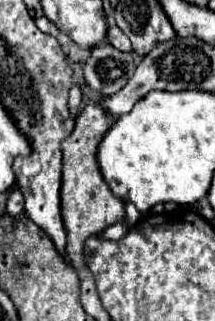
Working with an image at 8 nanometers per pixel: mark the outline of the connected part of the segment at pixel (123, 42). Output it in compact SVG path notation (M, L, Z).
M119 28L107 30L107 44L111 44L113 48L117 48L121 52L131 52L131 42L127 40L127 36Z

